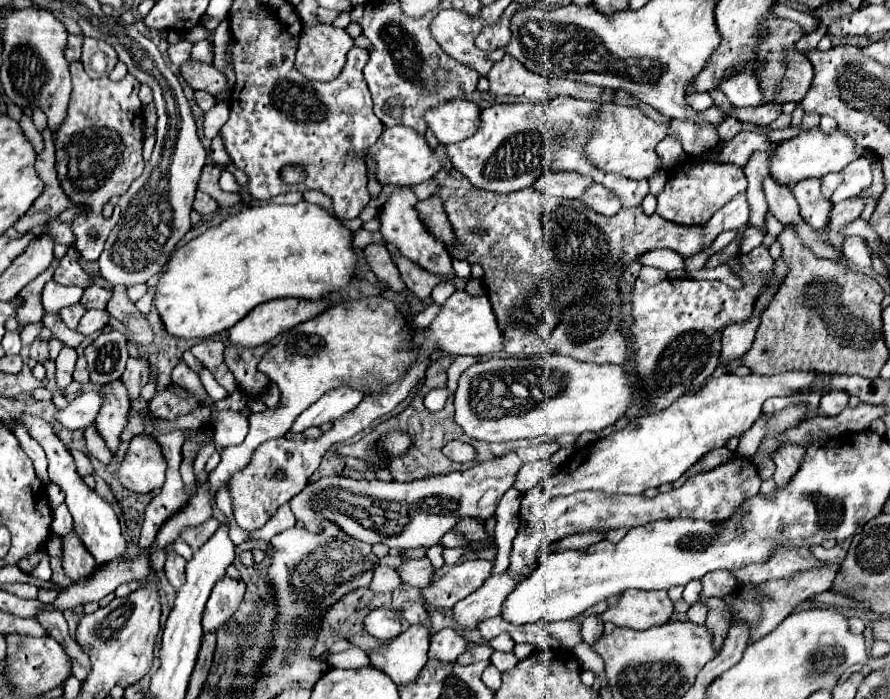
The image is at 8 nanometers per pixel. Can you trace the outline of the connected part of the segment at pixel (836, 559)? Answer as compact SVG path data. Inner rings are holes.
M836 545L832 549L824 549L824 547L814 547L812 553L820 559L820 561L832 561L832 563L842 563L846 559L846 549L842 545Z

